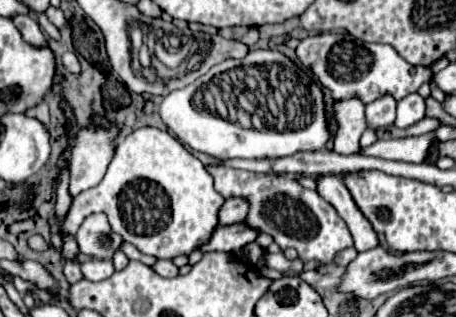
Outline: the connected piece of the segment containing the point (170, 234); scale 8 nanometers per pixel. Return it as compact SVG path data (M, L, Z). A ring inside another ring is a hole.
M139 128L117 144L115 158L109 164L105 178L95 188L89 188L73 198L73 210L69 210L69 234L75 234L77 226L91 212L103 212L109 216L113 230L121 234L125 242L137 246L143 254L171 260L175 256L189 256L193 250L199 250L211 240L219 224L217 214L223 202L225 198L213 188L213 176L179 140L157 128Z

